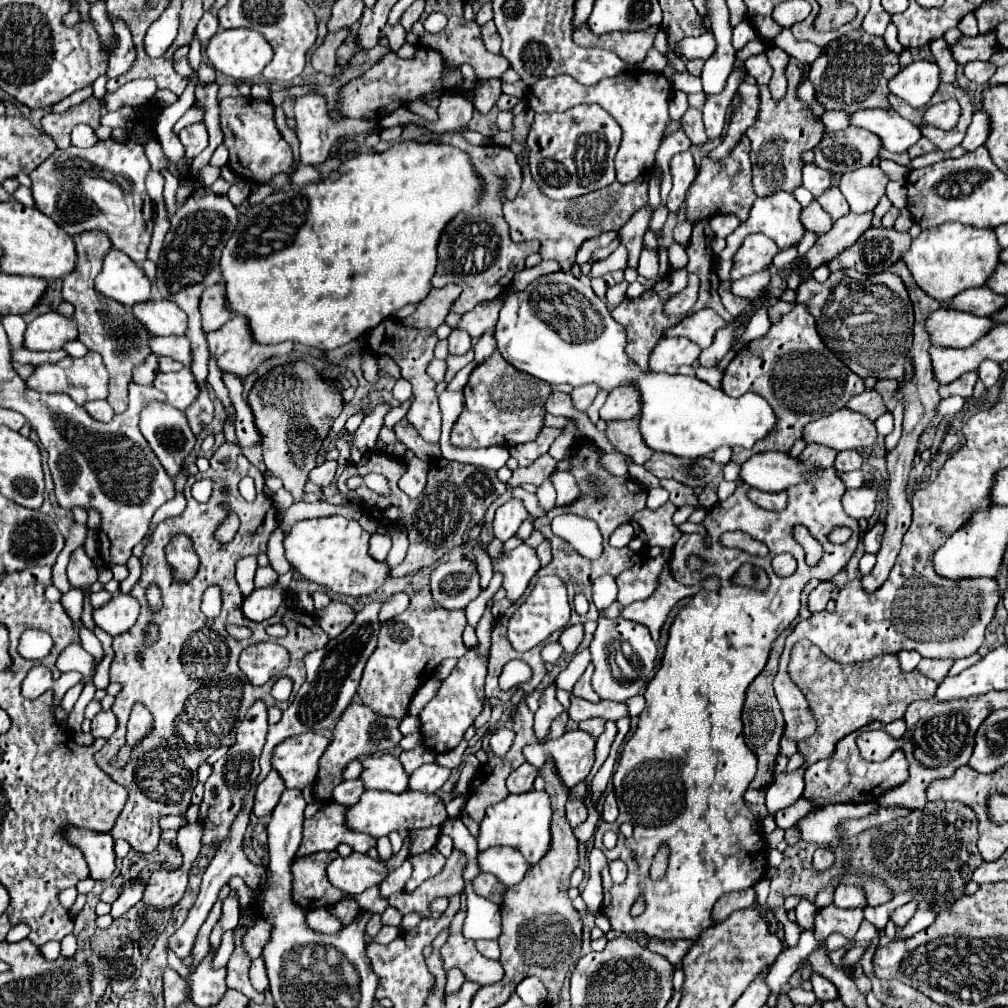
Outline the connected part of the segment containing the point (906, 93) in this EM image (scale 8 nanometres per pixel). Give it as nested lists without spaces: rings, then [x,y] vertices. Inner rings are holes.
[[[927,60],[909,64],[889,80],[891,94],[899,96],[913,108],[925,106],[931,100],[937,86],[939,86],[939,66]]]

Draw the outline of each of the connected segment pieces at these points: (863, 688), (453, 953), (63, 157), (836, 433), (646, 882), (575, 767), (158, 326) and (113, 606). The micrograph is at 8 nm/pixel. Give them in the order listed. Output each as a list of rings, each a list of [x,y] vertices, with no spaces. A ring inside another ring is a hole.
[[[801,640],[793,646],[789,674],[805,694],[809,710],[817,720],[817,732],[799,744],[799,752],[805,756],[805,766],[833,756],[837,740],[863,728],[869,722],[879,720],[887,724],[903,718],[911,702],[929,700],[937,690],[937,682],[925,678],[919,670],[903,672],[897,666],[897,656],[879,656],[869,662],[839,664],[829,660],[809,640]]]
[[[459,910],[457,916],[451,922],[451,934],[447,942],[441,948],[441,960],[443,968],[459,968],[465,974],[465,980],[479,982],[479,984],[493,984],[503,978],[503,968],[497,960],[489,960],[481,956],[481,952],[475,948],[473,940],[465,940],[461,928],[465,922],[465,912]]]
[[[109,138],[91,148],[69,146],[55,150],[29,178],[33,182],[31,192],[35,206],[51,216],[67,234],[75,236],[85,230],[103,230],[111,236],[117,250],[141,266],[147,258],[153,232],[153,204],[145,190],[149,170],[151,164],[139,144]]]
[[[843,408],[821,420],[815,420],[813,424],[807,424],[803,438],[809,444],[817,442],[835,450],[851,450],[873,446],[877,440],[877,430],[873,420]]]
[[[835,468],[823,470],[817,480],[811,480],[807,484],[791,486],[787,490],[789,504],[783,512],[769,512],[769,510],[759,508],[757,504],[753,504],[747,498],[747,492],[749,492],[749,484],[739,482],[737,490],[725,502],[717,502],[707,512],[707,518],[703,520],[703,526],[707,528],[709,546],[703,544],[703,536],[699,536],[699,534],[683,534],[679,538],[679,542],[673,546],[669,568],[671,568],[671,574],[677,582],[695,584],[695,576],[679,576],[679,554],[683,552],[683,570],[689,570],[685,566],[687,556],[697,554],[707,562],[703,572],[701,572],[701,578],[717,576],[721,586],[719,586],[717,592],[700,590],[683,610],[679,610],[679,614],[677,614],[677,618],[675,618],[675,622],[669,630],[669,642],[667,642],[667,648],[665,648],[661,668],[645,690],[647,704],[645,704],[645,710],[639,714],[637,730],[633,732],[633,736],[629,738],[629,742],[621,750],[621,758],[619,758],[615,774],[613,774],[613,784],[615,784],[615,796],[617,796],[617,804],[619,804],[619,820],[627,820],[633,826],[633,836],[629,840],[623,838],[623,834],[619,834],[617,822],[613,822],[613,824],[599,824],[597,830],[595,830],[595,840],[593,840],[595,848],[601,850],[603,848],[603,834],[607,830],[611,830],[619,836],[617,846],[613,850],[603,850],[603,854],[607,856],[607,860],[617,860],[619,858],[629,866],[625,886],[647,886],[647,894],[653,896],[655,900],[661,900],[661,896],[665,896],[669,892],[669,886],[683,886],[683,878],[685,878],[685,902],[645,902],[643,914],[631,916],[629,910],[635,902],[619,902],[619,886],[621,884],[613,884],[613,880],[609,876],[609,868],[603,868],[601,870],[601,880],[603,880],[603,908],[601,908],[601,912],[611,920],[611,930],[617,930],[617,932],[625,932],[625,934],[627,932],[641,932],[641,934],[647,934],[647,936],[659,938],[659,940],[681,940],[681,938],[697,940],[697,936],[701,936],[701,932],[705,928],[713,926],[711,910],[713,910],[715,902],[721,898],[721,894],[751,888],[759,880],[763,880],[765,872],[767,872],[769,846],[767,846],[765,836],[761,832],[759,820],[755,818],[755,814],[749,810],[747,802],[743,800],[743,794],[749,788],[749,784],[753,782],[753,776],[755,776],[755,770],[757,770],[757,758],[745,746],[745,740],[743,740],[741,710],[743,710],[745,690],[751,684],[751,680],[763,670],[763,666],[767,662],[767,656],[769,656],[771,642],[797,618],[799,604],[801,604],[799,594],[801,594],[803,586],[811,578],[817,578],[817,576],[819,578],[833,578],[837,572],[841,572],[845,568],[845,564],[849,562],[849,558],[857,550],[859,522],[849,518],[843,512],[841,496],[845,492],[845,486],[839,480]],[[795,524],[805,524],[811,530],[811,534],[825,548],[823,558],[813,568],[809,568],[805,564],[805,552],[791,536],[791,528]],[[837,526],[849,526],[853,530],[853,536],[851,536],[849,542],[833,544],[829,540],[829,534]],[[727,530],[743,530],[751,538],[765,542],[771,552],[765,558],[755,558],[755,556],[745,554],[741,550],[727,550],[719,544],[719,536]],[[781,552],[793,554],[793,558],[799,564],[795,574],[791,574],[789,578],[779,578],[771,568],[773,556],[777,556]],[[743,562],[751,562],[755,566],[761,566],[767,572],[771,584],[769,584],[765,594],[759,594],[759,592],[747,590],[747,588],[731,586],[731,576],[737,572],[737,568]],[[663,844],[667,844],[667,848],[669,848],[669,868],[667,868],[667,872],[661,880],[651,880],[649,878],[649,866],[651,866],[657,850]]]
[[[571,730],[563,736],[549,740],[547,744],[531,744],[523,748],[523,756],[529,764],[539,768],[547,756],[553,756],[557,772],[567,788],[581,782],[595,762],[595,738],[585,730]]]
[[[161,298],[149,300],[145,304],[135,304],[133,314],[145,324],[145,328],[155,336],[183,336],[187,328],[185,312],[177,304]]]
[[[119,594],[111,598],[107,604],[103,604],[101,608],[93,610],[93,620],[105,632],[117,636],[127,632],[135,624],[139,616],[139,608],[141,608],[139,602],[131,594]]]

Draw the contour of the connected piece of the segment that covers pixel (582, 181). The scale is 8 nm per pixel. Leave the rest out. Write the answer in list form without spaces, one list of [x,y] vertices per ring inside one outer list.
[[[579,104],[561,114],[535,114],[527,138],[531,176],[553,200],[569,200],[601,190],[615,180],[613,156],[619,142],[619,124],[599,104]]]

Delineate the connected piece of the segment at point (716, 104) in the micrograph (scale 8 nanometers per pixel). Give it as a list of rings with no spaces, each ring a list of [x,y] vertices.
[[[733,68],[733,74],[729,76],[729,82],[725,86],[725,92],[715,94],[715,96],[707,96],[705,106],[703,106],[703,122],[705,122],[705,132],[707,132],[709,140],[715,140],[723,134],[727,106],[731,104],[731,98],[735,96],[735,92],[739,88],[739,80],[743,76],[745,76],[745,70]]]

